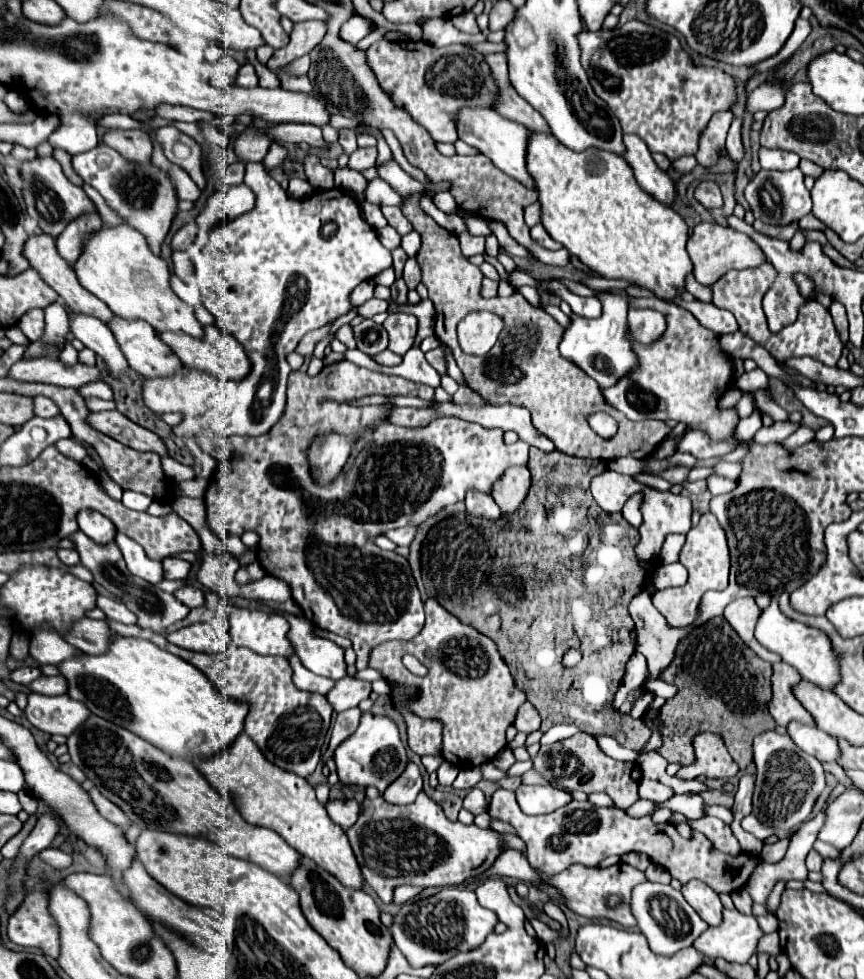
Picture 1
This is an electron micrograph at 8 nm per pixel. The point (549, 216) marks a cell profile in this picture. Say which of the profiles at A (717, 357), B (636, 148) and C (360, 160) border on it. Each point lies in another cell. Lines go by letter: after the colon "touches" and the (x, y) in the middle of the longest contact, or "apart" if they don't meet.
A: touches (661, 299)
B: touches (640, 185)
C: apart

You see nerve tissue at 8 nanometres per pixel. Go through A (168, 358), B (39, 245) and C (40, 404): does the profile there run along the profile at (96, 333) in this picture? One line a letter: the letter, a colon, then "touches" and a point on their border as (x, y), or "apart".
A: touches (119, 346)
B: touches (90, 314)
C: apart

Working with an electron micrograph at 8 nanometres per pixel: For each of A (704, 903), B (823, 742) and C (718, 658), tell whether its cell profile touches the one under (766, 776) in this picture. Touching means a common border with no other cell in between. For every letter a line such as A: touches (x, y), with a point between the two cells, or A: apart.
A: apart
B: touches (803, 750)
C: touches (753, 741)

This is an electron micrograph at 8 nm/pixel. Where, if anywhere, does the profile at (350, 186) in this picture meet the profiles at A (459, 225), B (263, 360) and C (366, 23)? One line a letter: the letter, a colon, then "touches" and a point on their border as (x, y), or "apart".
A: apart
B: touches (347, 195)
C: apart

